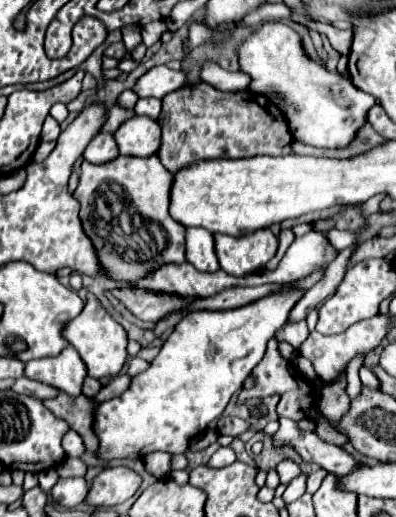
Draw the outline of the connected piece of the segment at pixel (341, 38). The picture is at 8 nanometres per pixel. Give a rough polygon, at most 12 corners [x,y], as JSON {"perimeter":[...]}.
{"perimeter":[[324,28],[332,46],[342,54],[338,72],[346,68],[352,30]]}

